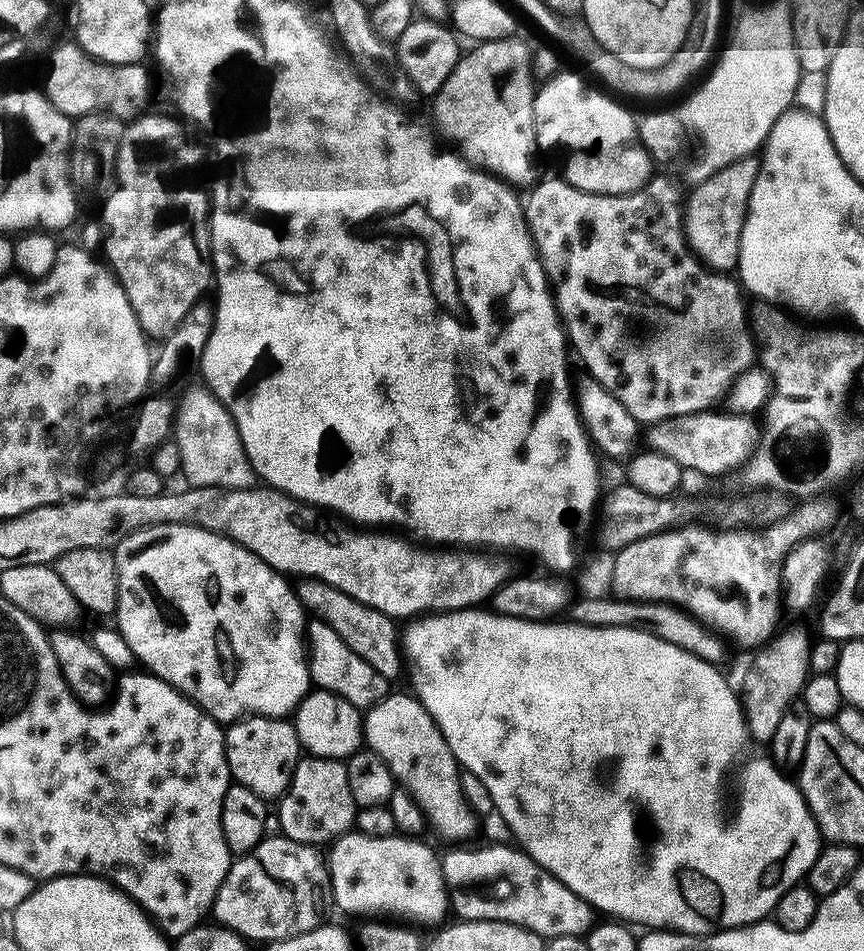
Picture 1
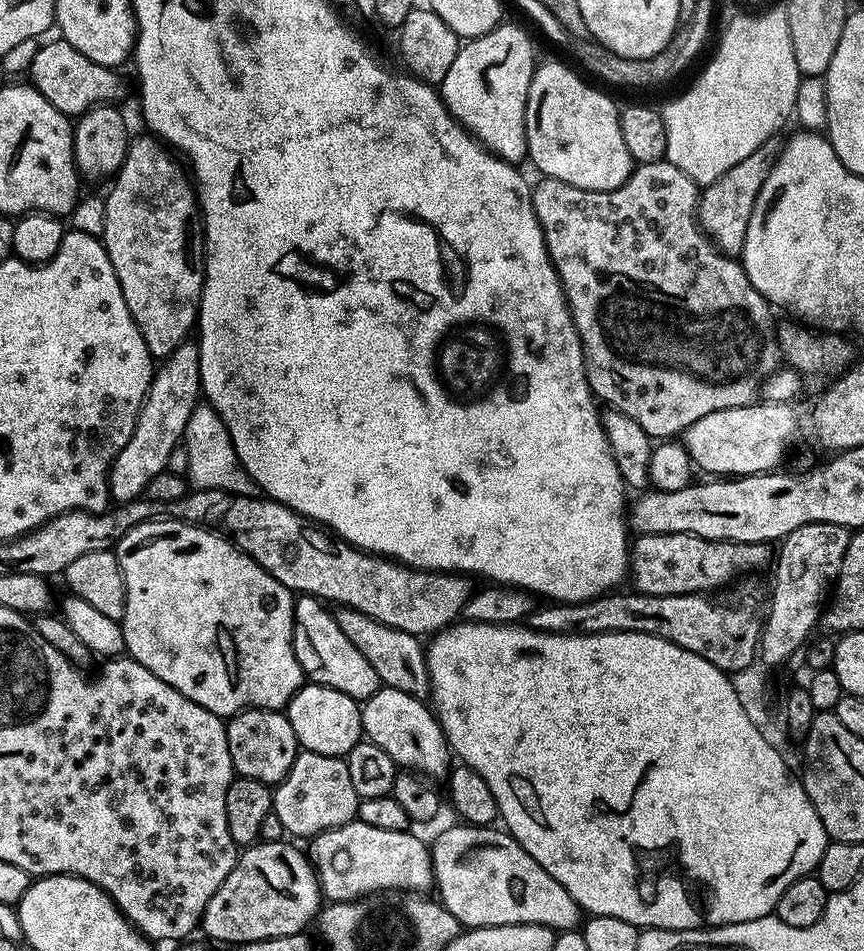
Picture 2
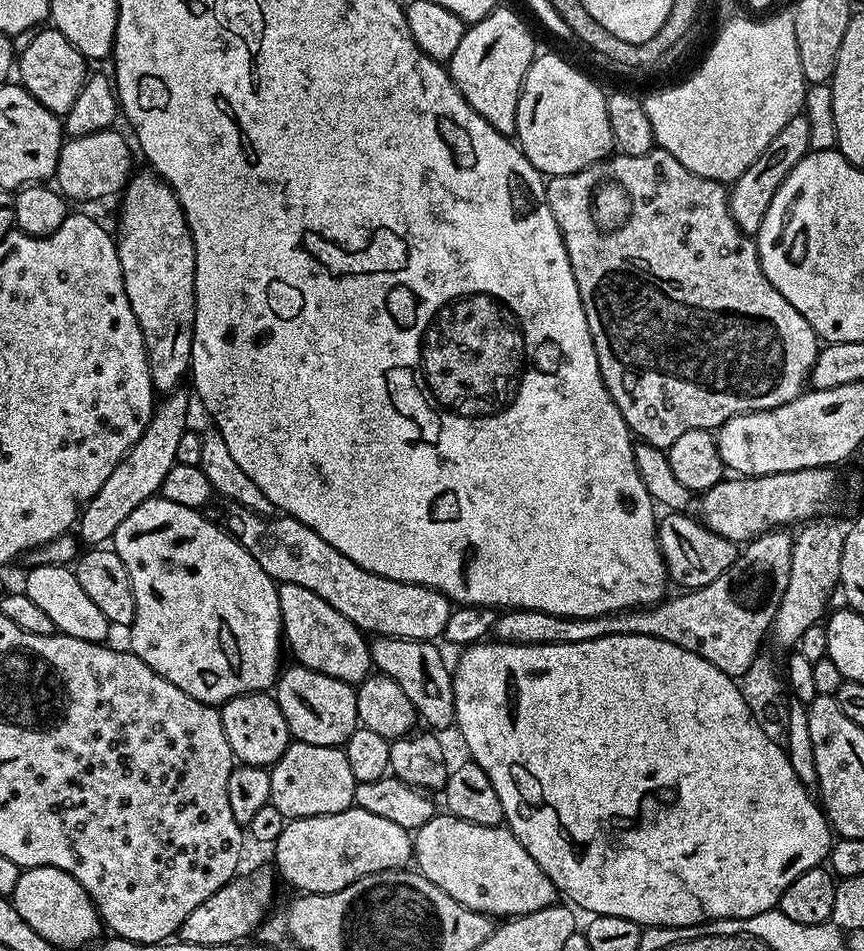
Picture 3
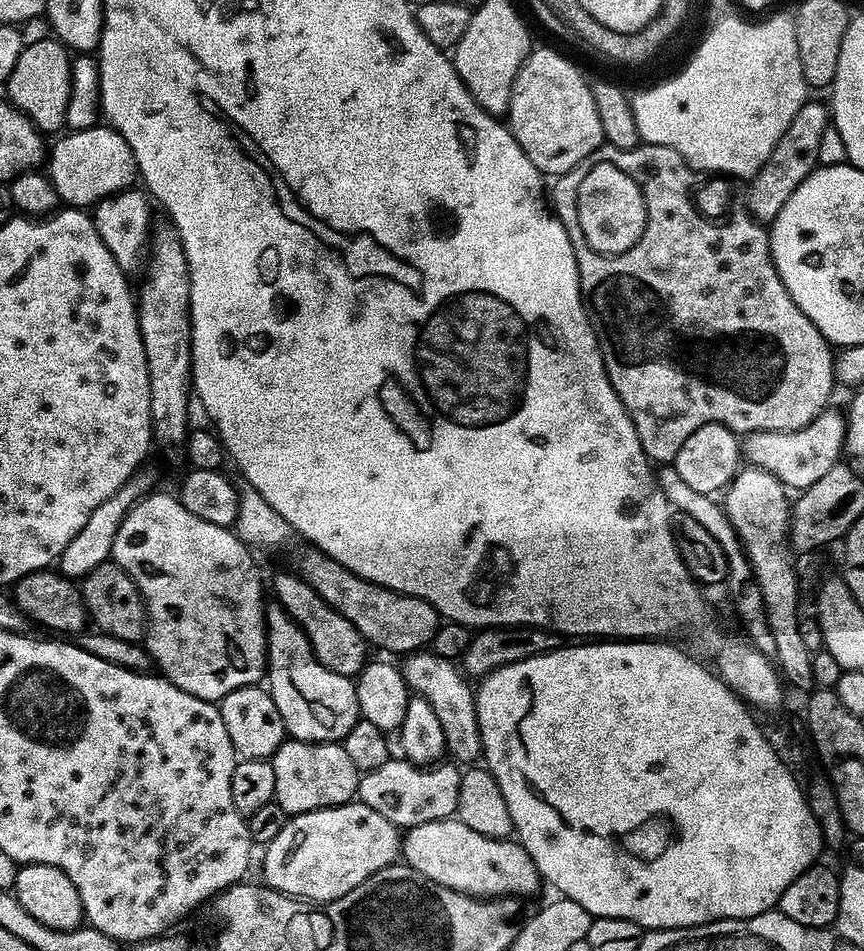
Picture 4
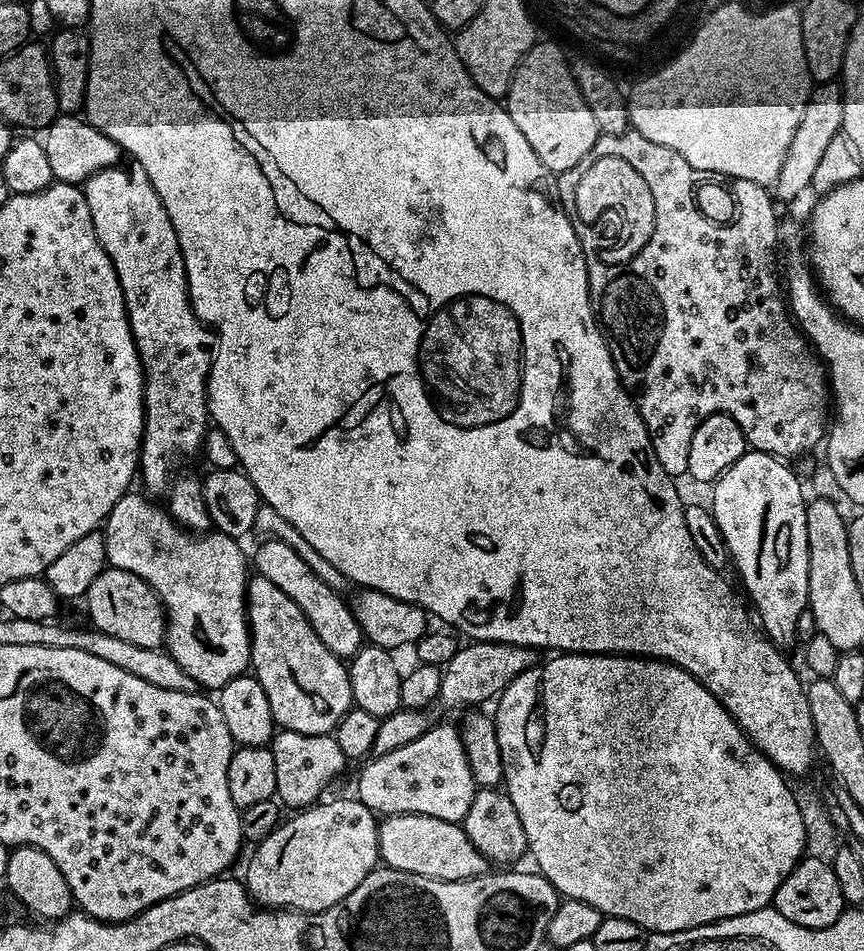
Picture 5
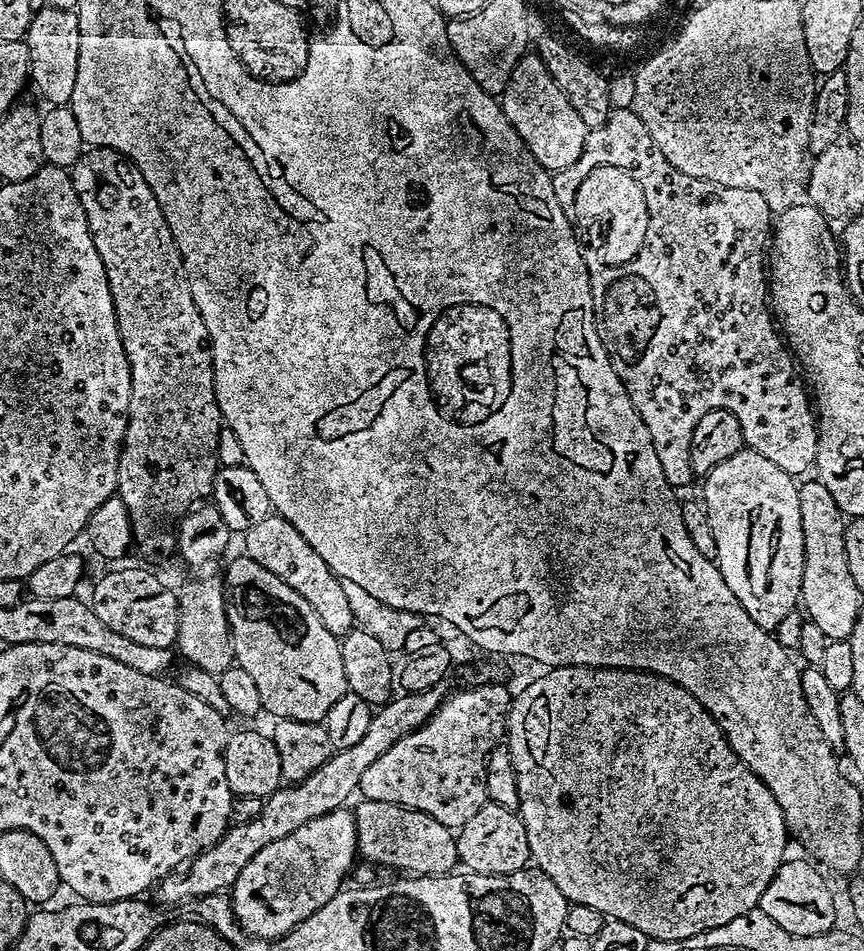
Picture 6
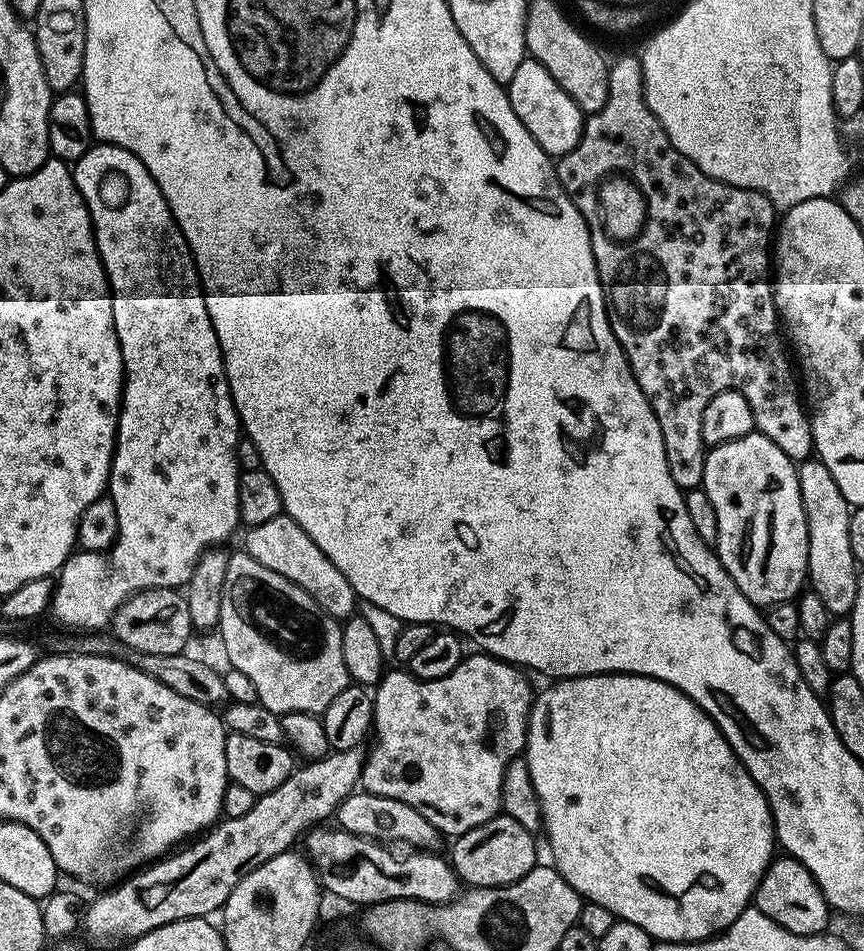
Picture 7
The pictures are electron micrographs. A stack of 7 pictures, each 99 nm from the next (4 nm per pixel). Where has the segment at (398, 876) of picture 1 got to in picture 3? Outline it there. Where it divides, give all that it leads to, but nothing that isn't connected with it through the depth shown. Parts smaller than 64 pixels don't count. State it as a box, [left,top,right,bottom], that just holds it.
[274,808,414,896]

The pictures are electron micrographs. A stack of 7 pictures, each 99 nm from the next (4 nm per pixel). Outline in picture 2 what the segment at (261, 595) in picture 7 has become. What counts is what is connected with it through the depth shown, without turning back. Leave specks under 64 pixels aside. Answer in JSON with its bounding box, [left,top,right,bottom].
[286,682,364,758]

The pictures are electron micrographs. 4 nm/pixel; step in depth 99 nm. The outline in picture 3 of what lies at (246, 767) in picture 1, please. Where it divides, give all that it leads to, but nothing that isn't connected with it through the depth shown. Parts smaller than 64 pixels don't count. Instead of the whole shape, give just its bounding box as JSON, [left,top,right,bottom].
[219,692,290,768]

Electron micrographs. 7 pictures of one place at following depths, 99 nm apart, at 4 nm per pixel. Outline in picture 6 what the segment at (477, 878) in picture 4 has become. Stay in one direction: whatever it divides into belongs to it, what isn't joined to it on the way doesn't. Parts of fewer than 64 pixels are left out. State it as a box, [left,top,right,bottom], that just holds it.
[354,799,457,876]

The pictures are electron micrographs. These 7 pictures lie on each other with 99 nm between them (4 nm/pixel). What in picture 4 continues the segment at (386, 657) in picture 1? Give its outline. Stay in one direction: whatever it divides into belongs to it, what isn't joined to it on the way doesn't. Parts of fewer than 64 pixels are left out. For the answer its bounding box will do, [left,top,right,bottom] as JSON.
[403,650,482,766]

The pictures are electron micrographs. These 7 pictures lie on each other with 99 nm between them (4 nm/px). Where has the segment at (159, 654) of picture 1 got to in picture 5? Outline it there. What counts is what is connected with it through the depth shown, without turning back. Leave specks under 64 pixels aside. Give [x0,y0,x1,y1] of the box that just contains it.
[102,492,252,690]

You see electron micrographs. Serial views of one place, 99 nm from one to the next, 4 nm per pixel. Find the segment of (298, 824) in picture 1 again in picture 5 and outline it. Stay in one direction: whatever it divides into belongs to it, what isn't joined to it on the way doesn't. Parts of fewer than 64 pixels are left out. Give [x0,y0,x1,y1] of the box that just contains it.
[270,730,346,810]

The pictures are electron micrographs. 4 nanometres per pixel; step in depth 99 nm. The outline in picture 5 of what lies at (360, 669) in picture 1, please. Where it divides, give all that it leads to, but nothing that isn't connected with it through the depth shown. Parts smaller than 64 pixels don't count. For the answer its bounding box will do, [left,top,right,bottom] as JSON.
[255,539,365,658]

